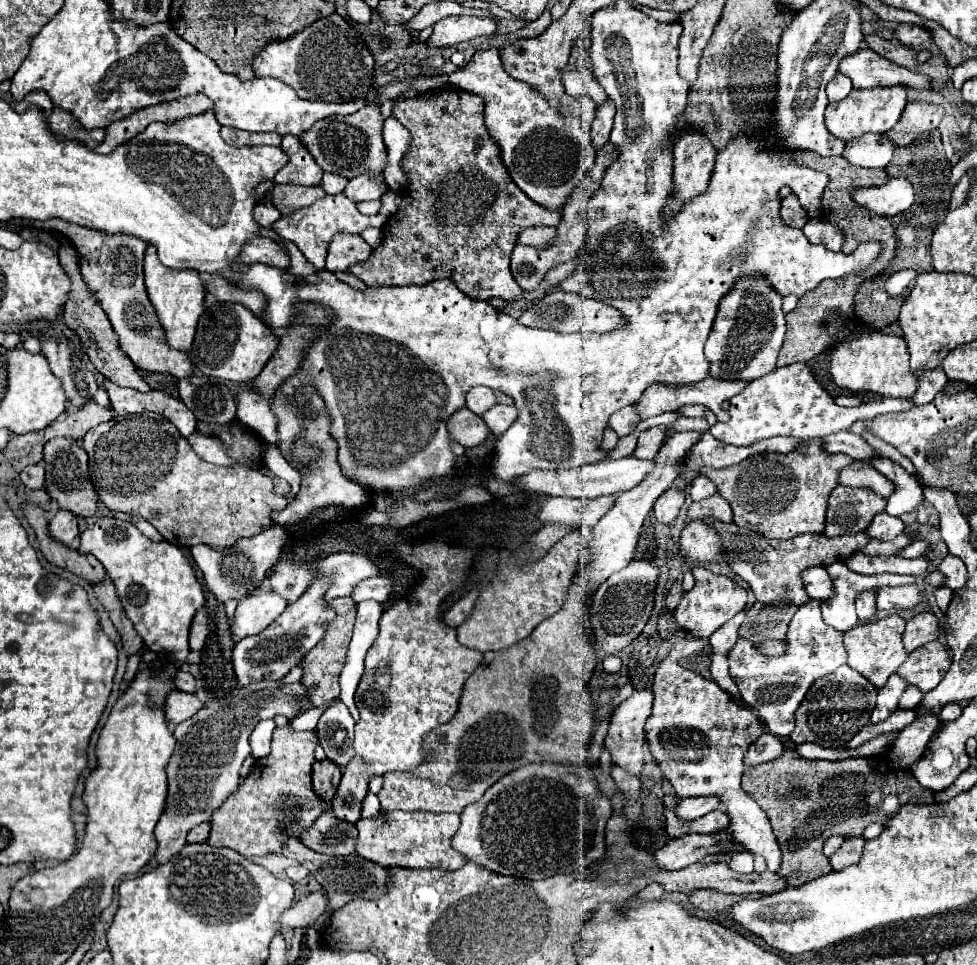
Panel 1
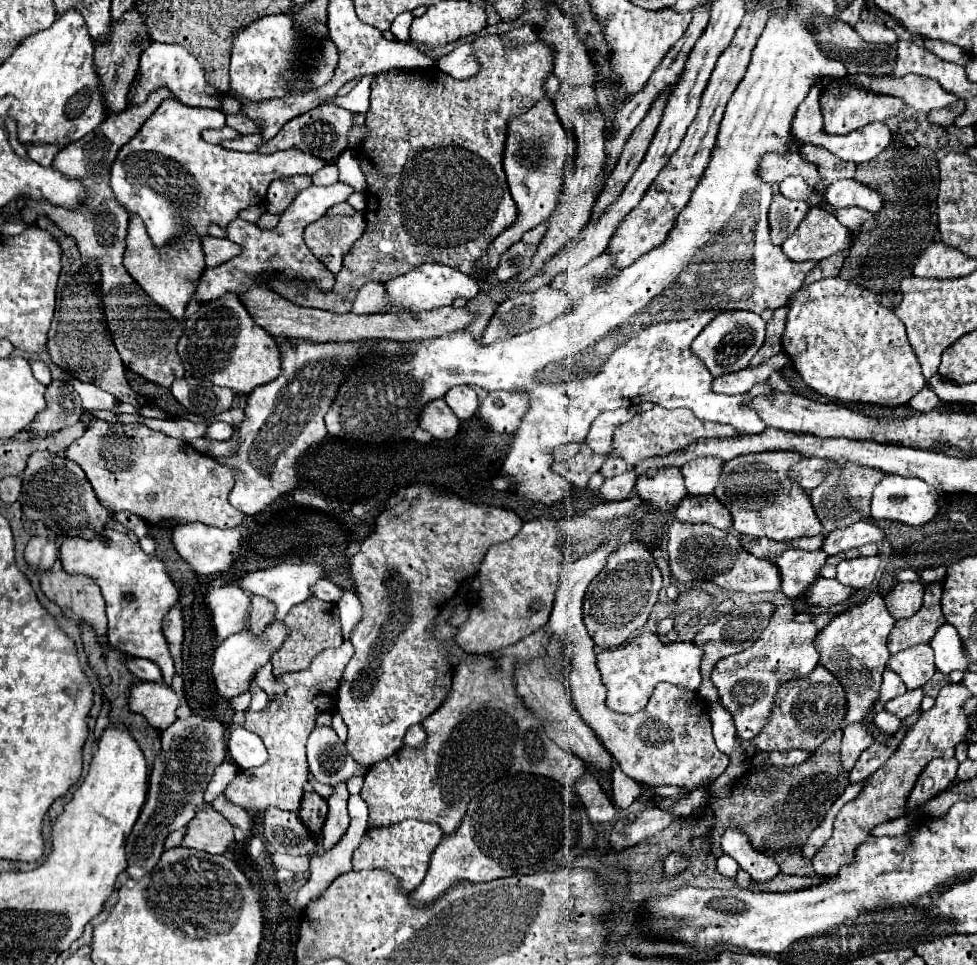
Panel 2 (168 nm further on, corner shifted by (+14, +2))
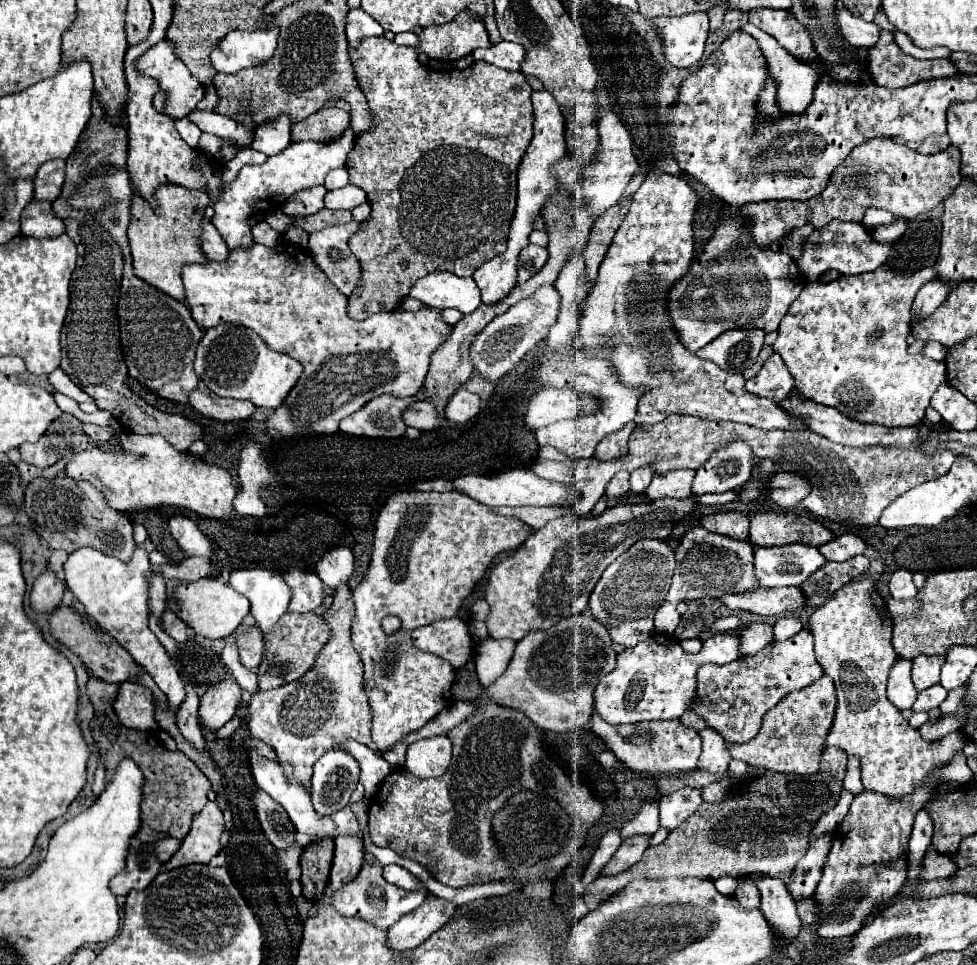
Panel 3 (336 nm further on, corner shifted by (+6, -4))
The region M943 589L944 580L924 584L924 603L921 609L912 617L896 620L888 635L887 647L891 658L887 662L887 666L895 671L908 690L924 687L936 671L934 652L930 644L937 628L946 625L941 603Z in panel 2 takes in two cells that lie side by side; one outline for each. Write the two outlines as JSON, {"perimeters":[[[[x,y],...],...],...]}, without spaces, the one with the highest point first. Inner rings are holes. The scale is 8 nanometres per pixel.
{"perimeters":[[[[944,580],[924,584],[924,603],[912,617],[896,620],[888,635],[891,655],[923,644],[931,644],[939,626],[946,625],[942,613]]],[[[930,644],[910,647],[891,655],[887,666],[895,671],[908,690],[924,687],[936,671],[934,652]]]]}

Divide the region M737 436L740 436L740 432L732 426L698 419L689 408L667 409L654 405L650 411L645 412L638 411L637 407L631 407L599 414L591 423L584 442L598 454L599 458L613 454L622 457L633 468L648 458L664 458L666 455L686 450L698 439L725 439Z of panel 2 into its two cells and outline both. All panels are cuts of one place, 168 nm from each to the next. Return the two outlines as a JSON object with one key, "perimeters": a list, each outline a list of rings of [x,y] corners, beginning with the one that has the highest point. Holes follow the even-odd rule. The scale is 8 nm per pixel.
{"perimeters":[[[[654,405],[650,411],[640,412],[637,410],[636,415],[629,422],[620,425],[614,431],[610,454],[622,457],[633,468],[647,461],[648,458],[664,458],[666,455],[686,450],[698,439],[725,439],[737,436],[740,436],[740,432],[732,426],[698,419],[689,408],[667,409]]],[[[637,407],[616,409],[615,411],[599,414],[591,423],[585,443],[588,448],[598,454],[599,458],[604,458],[610,454],[610,447],[614,440],[614,431],[620,425],[629,422],[636,415]]]]}

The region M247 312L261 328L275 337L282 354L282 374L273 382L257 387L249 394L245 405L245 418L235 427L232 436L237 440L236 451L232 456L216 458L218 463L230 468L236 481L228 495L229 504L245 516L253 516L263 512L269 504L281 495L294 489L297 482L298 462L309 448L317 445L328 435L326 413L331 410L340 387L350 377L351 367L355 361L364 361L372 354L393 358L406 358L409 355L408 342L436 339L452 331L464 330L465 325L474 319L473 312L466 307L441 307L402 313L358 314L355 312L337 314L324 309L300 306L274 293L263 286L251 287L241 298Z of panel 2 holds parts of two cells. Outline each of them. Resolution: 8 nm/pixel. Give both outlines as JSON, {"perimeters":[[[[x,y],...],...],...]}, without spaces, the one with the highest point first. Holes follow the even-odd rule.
{"perimeters":[[[[263,286],[251,287],[247,294],[241,298],[247,312],[261,328],[269,332],[275,338],[302,338],[309,341],[328,343],[331,341],[351,342],[359,340],[390,339],[408,343],[417,340],[436,339],[452,331],[464,330],[465,325],[474,319],[473,312],[466,307],[441,307],[402,313],[377,313],[358,314],[355,312],[337,314],[324,309],[300,306],[288,301],[274,293],[270,288]]],[[[276,338],[282,354],[282,374],[273,382],[257,387],[249,394],[245,418],[235,427],[232,436],[237,440],[232,456],[216,458],[230,468],[236,481],[228,495],[229,504],[245,516],[263,512],[281,495],[294,489],[298,462],[309,448],[328,435],[326,413],[331,410],[340,387],[350,377],[355,361],[364,361],[372,354],[406,358],[408,344],[381,339],[351,342],[319,343],[302,338]]]]}

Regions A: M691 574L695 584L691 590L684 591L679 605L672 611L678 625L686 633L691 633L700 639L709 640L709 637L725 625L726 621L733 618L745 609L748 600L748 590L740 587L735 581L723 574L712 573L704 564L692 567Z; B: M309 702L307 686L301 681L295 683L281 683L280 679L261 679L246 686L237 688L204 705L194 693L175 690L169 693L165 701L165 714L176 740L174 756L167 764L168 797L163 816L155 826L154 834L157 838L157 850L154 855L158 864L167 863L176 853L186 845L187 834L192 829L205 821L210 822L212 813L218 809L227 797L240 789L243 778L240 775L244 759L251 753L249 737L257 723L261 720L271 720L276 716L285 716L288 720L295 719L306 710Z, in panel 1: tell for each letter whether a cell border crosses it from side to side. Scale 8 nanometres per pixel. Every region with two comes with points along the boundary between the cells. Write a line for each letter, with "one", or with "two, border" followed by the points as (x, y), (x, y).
A: one
B: two, border (205, 705), (193, 716), (177, 723), (173, 727)

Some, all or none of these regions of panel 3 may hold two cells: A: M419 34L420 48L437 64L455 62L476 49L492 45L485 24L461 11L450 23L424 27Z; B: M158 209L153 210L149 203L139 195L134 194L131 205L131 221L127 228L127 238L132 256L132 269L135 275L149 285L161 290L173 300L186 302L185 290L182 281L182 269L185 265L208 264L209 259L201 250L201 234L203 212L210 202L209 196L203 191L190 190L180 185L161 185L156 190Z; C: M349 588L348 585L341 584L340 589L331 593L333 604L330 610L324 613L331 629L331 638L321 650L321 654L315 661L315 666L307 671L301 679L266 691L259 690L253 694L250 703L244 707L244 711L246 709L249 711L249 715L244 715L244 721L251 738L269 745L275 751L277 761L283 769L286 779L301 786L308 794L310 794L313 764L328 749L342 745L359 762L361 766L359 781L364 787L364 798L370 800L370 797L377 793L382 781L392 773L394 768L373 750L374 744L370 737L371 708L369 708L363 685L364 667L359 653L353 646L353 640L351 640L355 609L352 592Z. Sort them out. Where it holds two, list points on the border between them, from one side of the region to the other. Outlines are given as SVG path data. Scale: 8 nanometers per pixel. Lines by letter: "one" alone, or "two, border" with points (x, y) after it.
A: one
B: one
C: two, border (341, 744), (346, 739), (354, 739), (372, 748)

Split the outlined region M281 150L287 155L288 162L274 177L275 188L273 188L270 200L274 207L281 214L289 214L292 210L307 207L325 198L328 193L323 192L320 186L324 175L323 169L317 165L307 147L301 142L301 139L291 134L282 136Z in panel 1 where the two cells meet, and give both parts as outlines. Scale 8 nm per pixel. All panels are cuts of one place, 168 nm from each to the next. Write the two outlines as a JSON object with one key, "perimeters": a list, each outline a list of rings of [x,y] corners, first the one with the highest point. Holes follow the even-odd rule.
{"perimeters":[[[[291,134],[282,136],[281,150],[287,155],[288,162],[274,177],[275,184],[320,186],[320,182],[324,175],[323,169],[317,165],[315,159],[311,156],[311,153],[307,150],[307,147],[305,147],[298,136]]],[[[275,184],[271,202],[281,214],[289,214],[292,210],[307,207],[325,198],[321,186],[304,186],[294,184]]]]}

